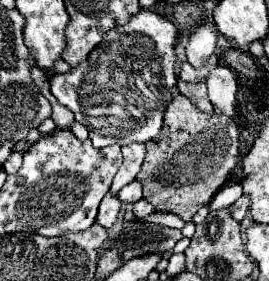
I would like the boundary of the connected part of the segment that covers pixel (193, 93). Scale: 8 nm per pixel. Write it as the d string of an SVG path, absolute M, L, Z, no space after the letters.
M177 81L177 91L181 95L185 95L187 99L191 99L203 113L213 115L213 105L209 105L205 83L185 83L185 81Z

